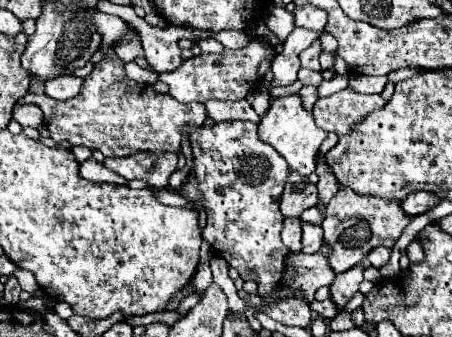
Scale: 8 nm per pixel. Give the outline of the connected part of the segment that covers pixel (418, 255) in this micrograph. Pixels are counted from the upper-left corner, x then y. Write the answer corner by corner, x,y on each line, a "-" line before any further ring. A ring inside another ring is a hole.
418,239
410,241
410,245
406,247
406,255
410,257
410,261
422,261
424,259
424,249
422,249

